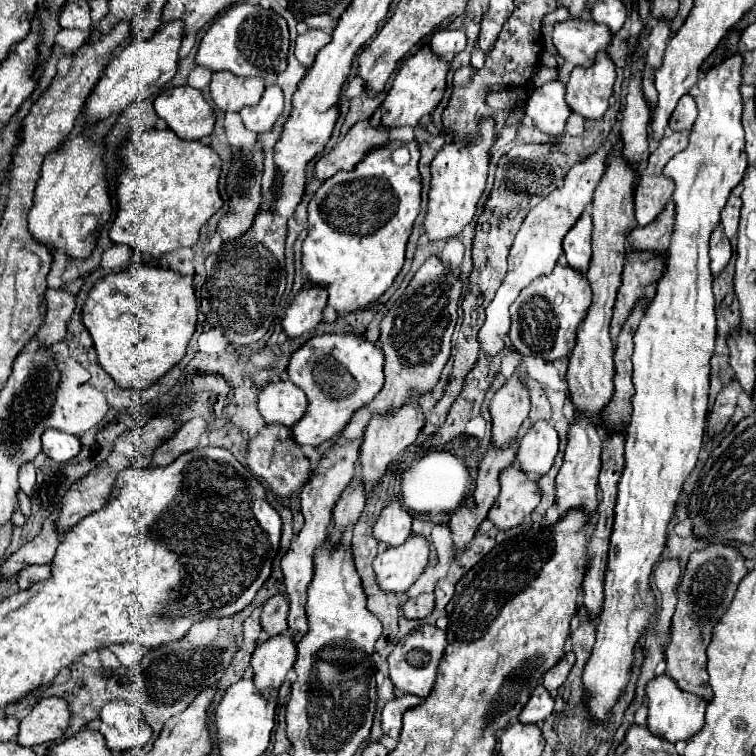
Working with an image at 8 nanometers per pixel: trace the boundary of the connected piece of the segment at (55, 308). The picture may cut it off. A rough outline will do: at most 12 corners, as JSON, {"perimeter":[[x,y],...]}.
{"perimeter":[[49,288],[45,320],[35,334],[49,348],[65,338],[75,296]]}

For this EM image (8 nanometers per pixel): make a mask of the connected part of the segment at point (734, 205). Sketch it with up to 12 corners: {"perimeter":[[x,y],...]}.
{"perimeter":[[731,196],[721,210],[727,238],[737,234],[741,198]]}

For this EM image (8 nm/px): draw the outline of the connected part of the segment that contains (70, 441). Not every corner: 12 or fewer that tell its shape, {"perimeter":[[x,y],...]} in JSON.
{"perimeter":[[45,430],[41,450],[55,462],[77,456],[77,436]]}

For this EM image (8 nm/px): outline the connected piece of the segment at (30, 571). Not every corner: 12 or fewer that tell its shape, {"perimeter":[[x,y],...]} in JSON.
{"perimeter":[[49,564],[27,566],[17,574],[17,584],[27,590],[31,584],[51,576]]}

